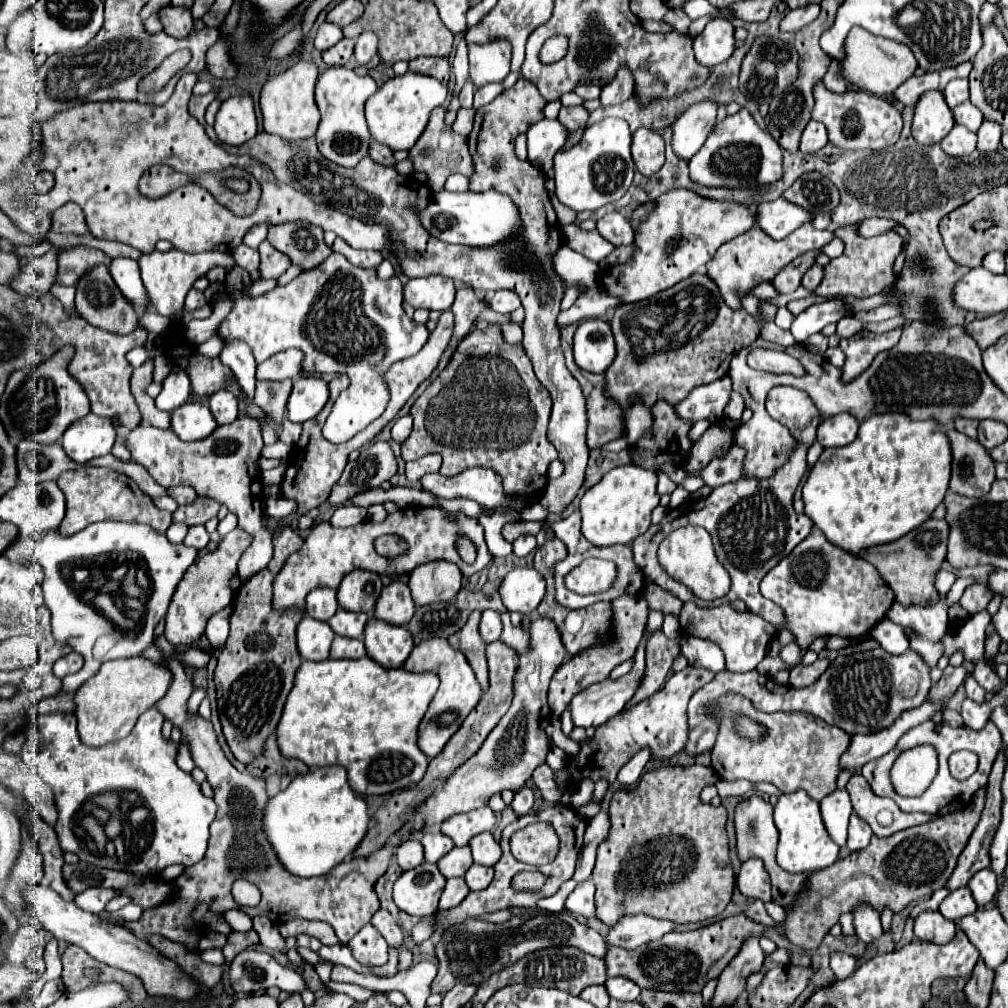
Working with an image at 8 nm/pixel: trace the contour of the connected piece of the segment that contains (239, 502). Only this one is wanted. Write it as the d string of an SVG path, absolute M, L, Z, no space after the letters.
M239 417L231 425L217 427L213 435L197 443L185 443L173 431L163 431L141 423L125 437L125 447L129 449L133 461L143 465L159 485L189 485L199 495L217 499L219 503L227 505L229 511L239 517L239 527L255 537L251 547L239 559L239 579L243 583L251 579L251 575L267 567L273 557L273 543L271 535L261 529L263 493L261 483L257 483L259 471L255 467L255 459L259 459L259 453L263 449L263 437L257 421L249 417Z

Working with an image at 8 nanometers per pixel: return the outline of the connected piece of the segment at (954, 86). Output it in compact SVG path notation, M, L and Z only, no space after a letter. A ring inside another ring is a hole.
M953 79L953 81L949 81L947 87L943 89L943 95L945 95L945 101L947 101L947 105L951 109L957 107L959 103L969 99L969 81L967 79Z

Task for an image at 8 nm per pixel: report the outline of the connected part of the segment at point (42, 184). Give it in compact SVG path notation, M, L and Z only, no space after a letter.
M43 171L43 173L39 173L39 177L35 181L35 193L37 195L47 193L51 189L51 185L55 185L55 177L49 171Z

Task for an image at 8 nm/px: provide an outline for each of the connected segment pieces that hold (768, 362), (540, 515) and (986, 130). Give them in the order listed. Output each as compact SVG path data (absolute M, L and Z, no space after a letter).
M755 348L748 354L747 363L753 369L774 374L805 375L805 369L795 357L775 349Z
M535 503L535 505L531 505L529 509L523 509L520 517L523 521L544 521L548 515L549 511L547 511L543 505Z
M983 121L983 125L977 131L977 149L983 153L997 151L999 141L1001 141L1001 125L991 123L991 121Z

